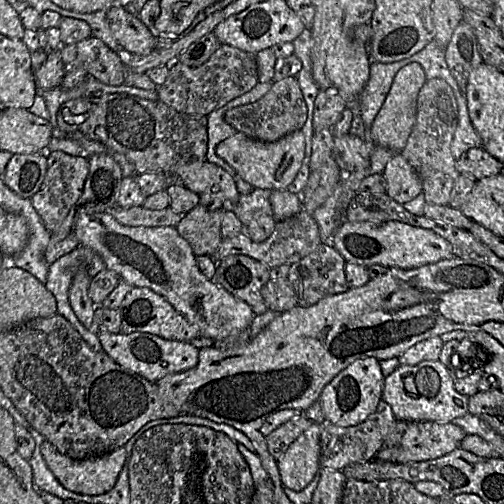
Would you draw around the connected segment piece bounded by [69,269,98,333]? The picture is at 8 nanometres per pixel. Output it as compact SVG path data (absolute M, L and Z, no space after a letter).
M79 269L69 288L69 302L79 321L91 332L97 333L94 313L97 308L88 295L91 277L84 269Z

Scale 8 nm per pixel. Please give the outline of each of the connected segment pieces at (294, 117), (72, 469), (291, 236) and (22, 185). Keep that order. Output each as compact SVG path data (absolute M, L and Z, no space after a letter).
M286 77L271 83L270 90L258 101L228 110L224 119L226 123L249 138L262 142L275 142L280 138L300 131L308 117L298 81L295 77Z
M44 440L40 446L41 455L56 479L67 489L85 495L100 495L111 490L119 476L126 458L125 446L107 454L76 460L61 454L54 445Z
M302 210L290 218L277 221L273 233L263 242L252 241L246 232L231 239L223 238L216 255L212 258L217 262L232 255L246 255L265 263L270 268L275 268L300 261L314 252L321 244L319 227L314 217Z
M48 153L13 154L2 175L4 183L20 197L31 199L46 175Z

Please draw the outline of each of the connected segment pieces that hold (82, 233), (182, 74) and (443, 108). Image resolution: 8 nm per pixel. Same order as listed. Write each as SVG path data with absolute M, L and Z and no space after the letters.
M78 206L73 231L80 246L92 249L102 257L106 269L115 271L121 280L134 287L147 287L164 297L192 325L198 328L201 336L214 341L227 338L246 329L256 316L246 302L233 296L203 275L196 262L197 256L175 227L125 226L109 213L86 212L84 208Z
M221 44L201 66L189 67L176 60L169 66L166 81L157 86L158 100L180 113L207 116L259 83L256 56Z
M440 78L428 79L417 97L416 122L400 154L414 168L423 185L427 204L449 204L451 191L460 173L451 153L451 143L458 125L458 105L452 88Z

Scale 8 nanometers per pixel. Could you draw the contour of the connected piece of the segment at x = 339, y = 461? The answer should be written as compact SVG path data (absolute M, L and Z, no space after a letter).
M381 400L377 409L362 423L341 427L329 421L321 423L320 433L320 466L321 468L333 468L342 470L345 466L353 463L367 462L375 459L377 452L392 429L397 419L395 418L391 406Z

